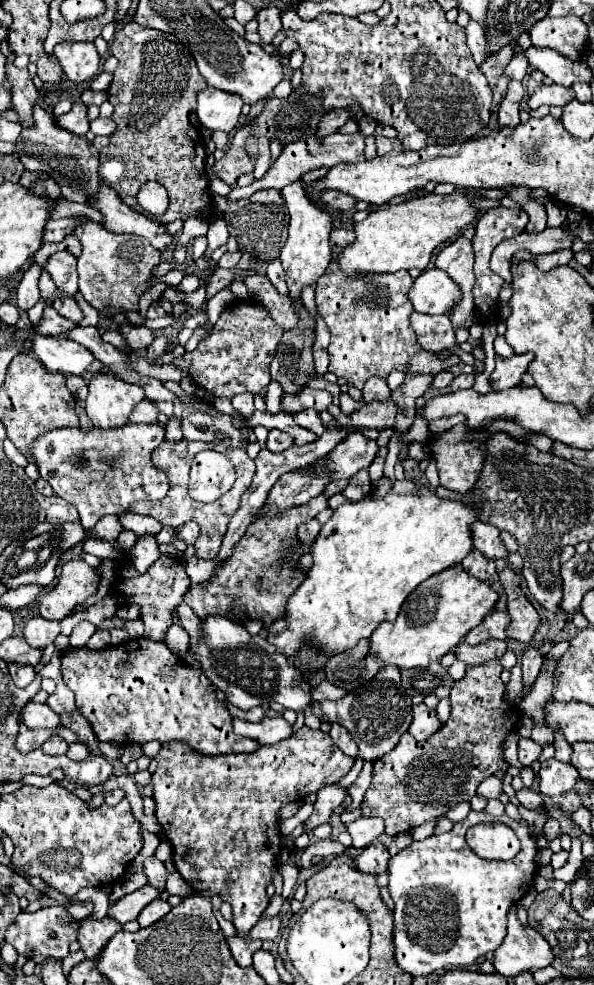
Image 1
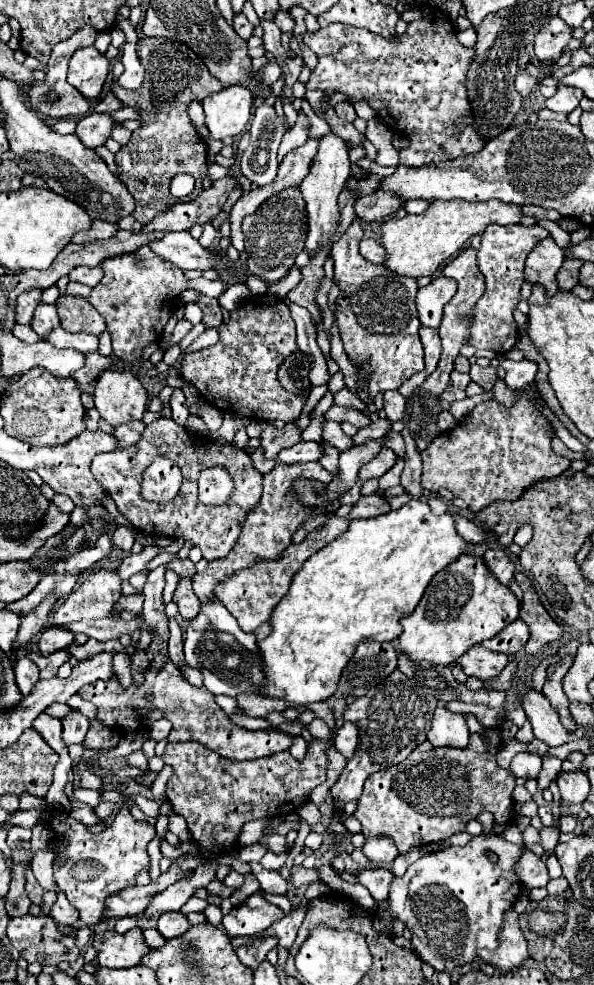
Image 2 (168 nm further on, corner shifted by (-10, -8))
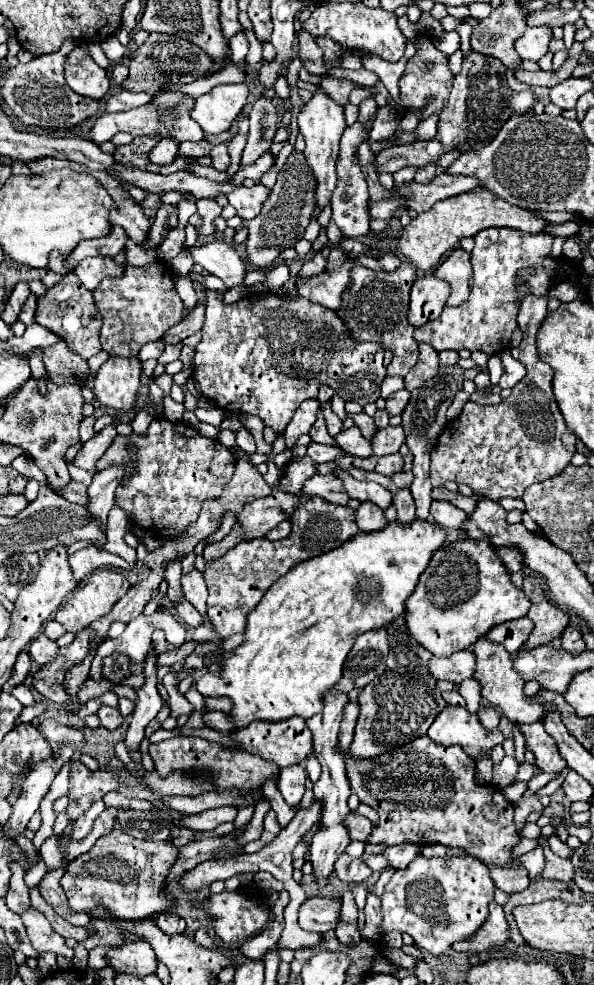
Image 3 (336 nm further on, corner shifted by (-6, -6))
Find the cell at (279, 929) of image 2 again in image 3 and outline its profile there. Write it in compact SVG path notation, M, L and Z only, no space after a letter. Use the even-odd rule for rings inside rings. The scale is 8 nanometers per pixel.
M314 897L304 901L298 921L306 931L334 931L340 923L340 901L334 897Z

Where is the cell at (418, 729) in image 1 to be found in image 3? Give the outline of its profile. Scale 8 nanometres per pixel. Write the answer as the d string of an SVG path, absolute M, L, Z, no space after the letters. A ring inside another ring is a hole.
M464 707L444 709L428 729L428 737L440 745L460 745L474 761L482 755L490 755L492 747L504 741L498 729L484 729L476 715Z

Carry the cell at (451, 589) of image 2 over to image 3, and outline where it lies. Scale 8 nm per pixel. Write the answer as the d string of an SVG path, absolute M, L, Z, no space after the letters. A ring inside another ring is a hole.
M488 537L458 539L452 543L446 543L432 555L428 567L420 575L416 591L406 601L406 625L408 625L408 633L424 649L428 649L430 653L438 657L448 657L454 651L472 647L494 625L524 617L528 609L530 609L530 599L524 595L522 589L514 587L514 583L510 581L510 573L504 569L504 563L500 561L500 557L496 557L496 549L488 541Z

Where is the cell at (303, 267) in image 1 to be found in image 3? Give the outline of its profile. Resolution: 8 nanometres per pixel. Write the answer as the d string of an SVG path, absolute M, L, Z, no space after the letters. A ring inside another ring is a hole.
M320 87L312 93L310 101L306 101L302 105L302 111L298 113L298 127L300 133L304 135L306 141L306 149L304 155L308 159L308 165L314 171L314 177L318 181L318 189L316 189L316 199L318 199L318 207L326 207L330 203L330 195L336 187L336 157L338 157L338 143L342 137L342 131L346 129L346 121L344 121L344 109L340 105L336 105Z

